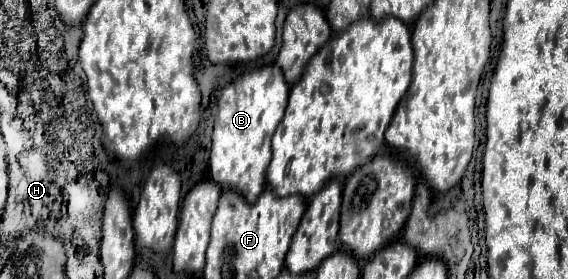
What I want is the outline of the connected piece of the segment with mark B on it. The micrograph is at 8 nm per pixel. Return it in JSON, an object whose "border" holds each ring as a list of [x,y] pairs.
{"border":[[[276,64],[260,66],[246,76],[240,76],[218,98],[218,116],[212,132],[210,178],[222,188],[240,190],[248,202],[254,202],[266,186],[266,168],[270,162],[272,134],[284,114],[288,102],[288,82]]]}

